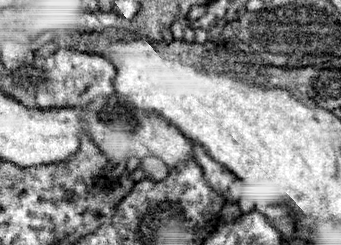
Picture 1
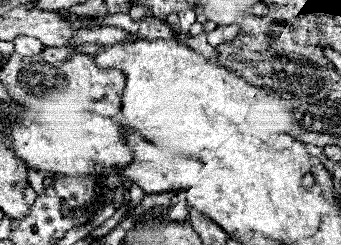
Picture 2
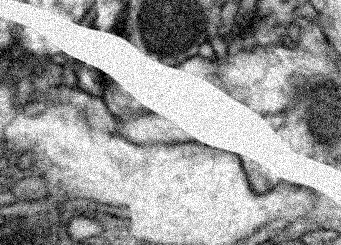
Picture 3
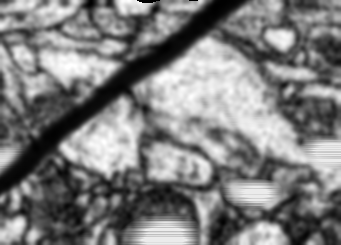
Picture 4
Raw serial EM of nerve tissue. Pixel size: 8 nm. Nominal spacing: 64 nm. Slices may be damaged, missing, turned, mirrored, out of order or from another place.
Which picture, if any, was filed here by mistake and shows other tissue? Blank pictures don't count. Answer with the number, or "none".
none

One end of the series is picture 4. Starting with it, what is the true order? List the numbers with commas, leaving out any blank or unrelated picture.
4, 3, 2, 1

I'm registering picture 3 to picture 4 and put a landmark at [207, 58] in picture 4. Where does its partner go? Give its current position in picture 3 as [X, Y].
[152, 224]

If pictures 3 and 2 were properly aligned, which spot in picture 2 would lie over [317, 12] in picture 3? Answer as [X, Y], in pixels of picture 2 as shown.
[25, 197]

